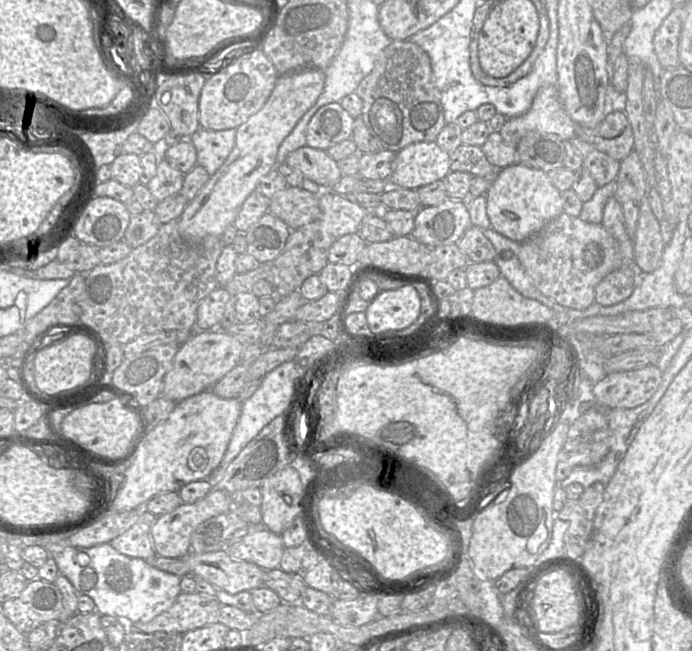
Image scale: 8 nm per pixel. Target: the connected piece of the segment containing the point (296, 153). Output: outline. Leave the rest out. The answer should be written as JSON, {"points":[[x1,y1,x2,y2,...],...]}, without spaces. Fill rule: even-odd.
{"points":[[304,146,291,152,285,163,301,171,306,179,317,183,323,190,331,190,342,177,338,162,326,150]]}

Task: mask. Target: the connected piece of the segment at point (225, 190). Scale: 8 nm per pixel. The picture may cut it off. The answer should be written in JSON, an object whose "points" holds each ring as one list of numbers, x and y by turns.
{"points":[[309,70,309,71,303,71,303,72,296,72,296,73,287,73,287,74,282,74,278,76,276,85,271,95,269,96,268,100,264,104,264,106,257,113,252,115,245,123,243,123,236,129,235,146,232,149,229,156,227,157,227,159,225,160,225,162,216,171,216,173,209,178,208,182,202,187,202,189,198,192,198,194,194,197,194,199,189,201,183,213,181,214,180,218,178,219,179,233,184,240,186,240,187,242,198,242,198,241,203,240,206,236,222,236,222,234,227,229,227,227,234,223,234,220,236,216,238,215,240,208,242,207,243,203,248,198,248,196,257,189,260,181,270,171,276,168,277,154,278,154,278,150,281,143,294,129,298,121,303,117,303,115,316,103,317,99,319,98,320,94,323,91,324,84,325,84,325,70]]}

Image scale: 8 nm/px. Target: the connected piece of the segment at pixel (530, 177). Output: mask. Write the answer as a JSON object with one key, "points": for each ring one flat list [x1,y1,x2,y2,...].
{"points":[[520,163,498,170,486,197,487,214,492,228,520,243,539,233,563,212,564,207,562,194,551,183,547,173]]}

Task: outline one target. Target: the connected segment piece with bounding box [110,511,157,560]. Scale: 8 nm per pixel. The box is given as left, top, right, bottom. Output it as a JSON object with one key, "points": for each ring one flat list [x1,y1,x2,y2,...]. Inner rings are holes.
{"points":[[143,511,138,521,110,544,121,554,129,557,151,560,156,556,151,539,151,528,157,516]]}

